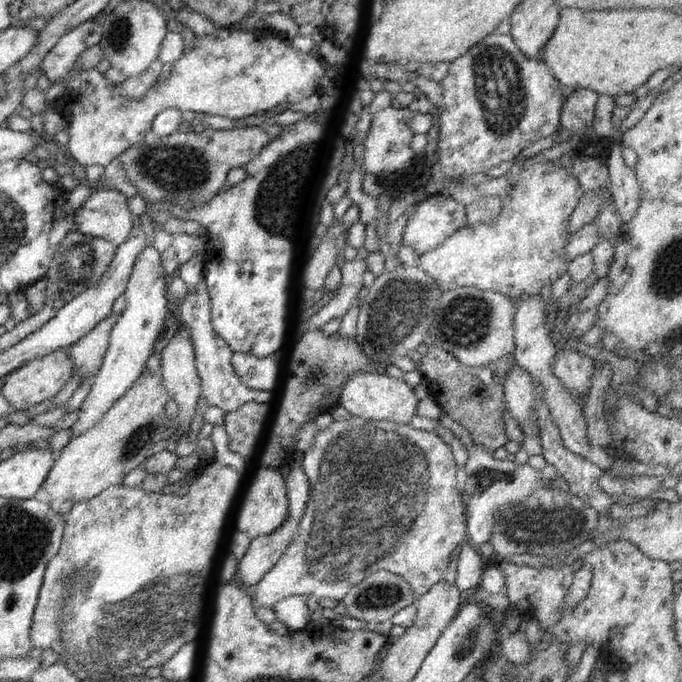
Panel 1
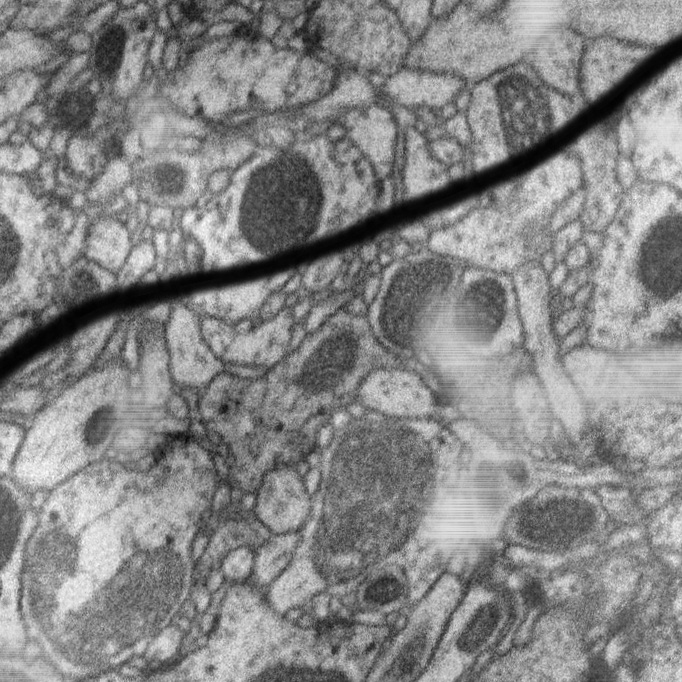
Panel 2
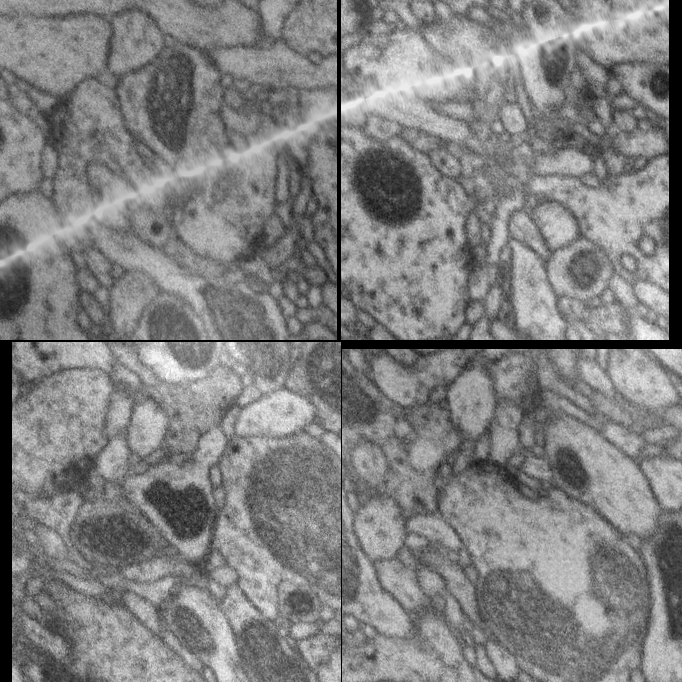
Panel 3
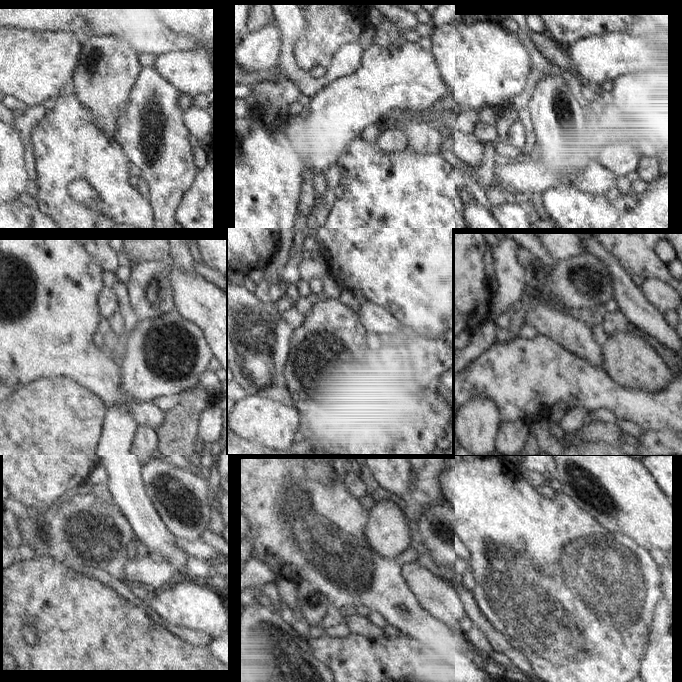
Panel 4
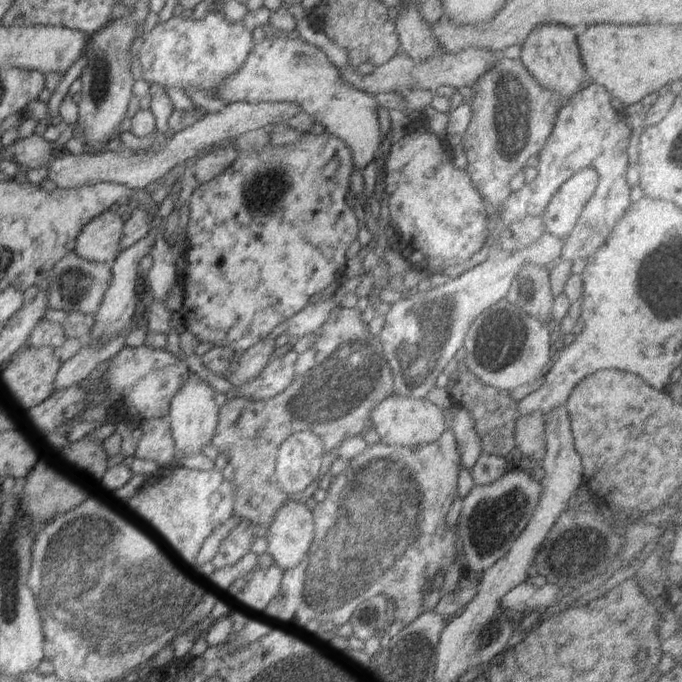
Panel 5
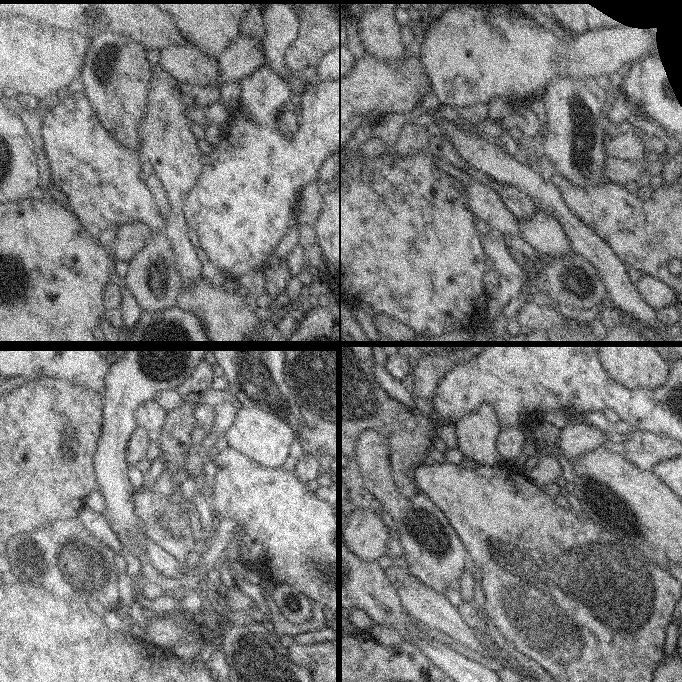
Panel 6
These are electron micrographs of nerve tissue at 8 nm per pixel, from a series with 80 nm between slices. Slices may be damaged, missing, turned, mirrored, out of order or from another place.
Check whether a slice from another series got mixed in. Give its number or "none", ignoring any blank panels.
none

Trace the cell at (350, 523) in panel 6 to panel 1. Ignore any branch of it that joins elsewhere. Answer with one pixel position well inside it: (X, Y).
(261, 509)

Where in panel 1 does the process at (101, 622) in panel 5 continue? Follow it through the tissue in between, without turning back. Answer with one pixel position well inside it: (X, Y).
(132, 582)

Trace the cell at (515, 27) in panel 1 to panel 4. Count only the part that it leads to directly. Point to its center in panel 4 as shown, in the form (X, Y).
(107, 67)

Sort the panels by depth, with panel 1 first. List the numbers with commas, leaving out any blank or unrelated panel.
1, 2, 3, 5, 4, 6

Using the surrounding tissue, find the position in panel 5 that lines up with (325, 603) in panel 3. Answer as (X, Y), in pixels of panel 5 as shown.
(344, 617)

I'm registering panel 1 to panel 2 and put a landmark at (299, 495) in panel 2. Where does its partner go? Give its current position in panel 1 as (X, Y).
(285, 502)

